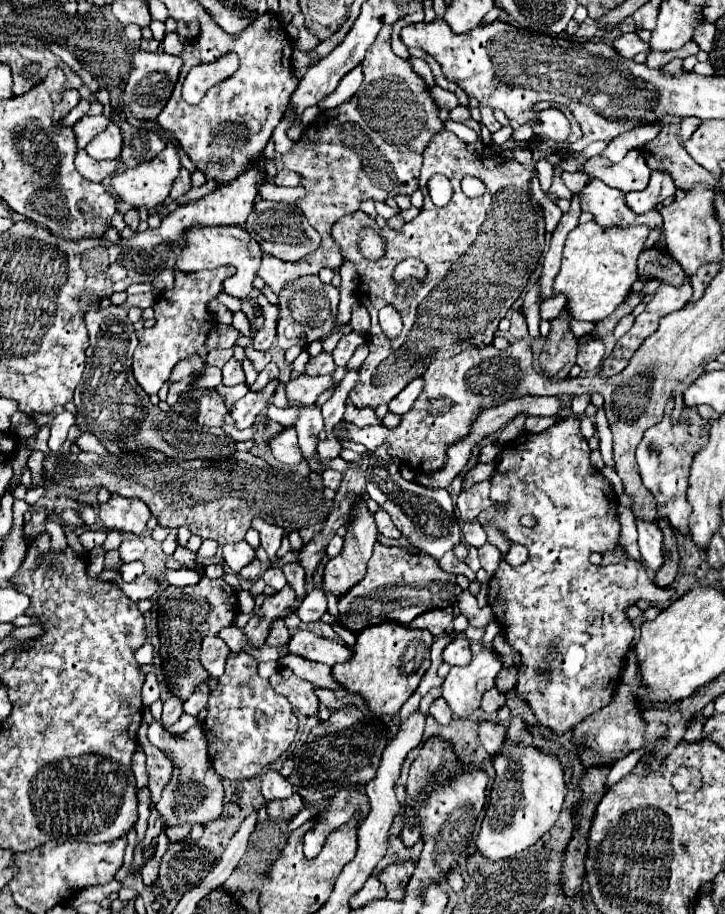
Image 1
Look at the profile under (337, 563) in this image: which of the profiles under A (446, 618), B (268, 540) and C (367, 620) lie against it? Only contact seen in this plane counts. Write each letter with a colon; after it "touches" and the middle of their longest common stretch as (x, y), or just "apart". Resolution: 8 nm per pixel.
A: apart
B: apart
C: touches (366, 571)

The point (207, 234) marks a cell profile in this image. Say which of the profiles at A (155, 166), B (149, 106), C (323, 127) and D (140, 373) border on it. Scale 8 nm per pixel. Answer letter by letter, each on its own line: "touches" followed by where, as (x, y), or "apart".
A: apart
B: apart
C: touches (259, 264)
D: touches (212, 269)

